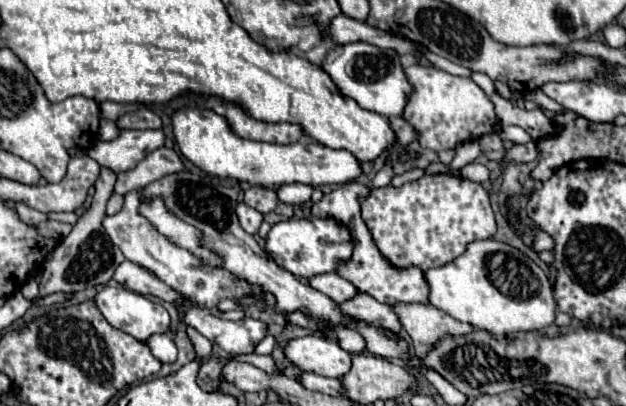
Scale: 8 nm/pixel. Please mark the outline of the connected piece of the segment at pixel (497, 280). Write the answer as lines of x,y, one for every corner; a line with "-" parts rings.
470,242
466,252
454,262
432,268
424,276
430,284
432,306
494,336
534,330
542,332
554,324
556,304
548,276
536,262
504,242

